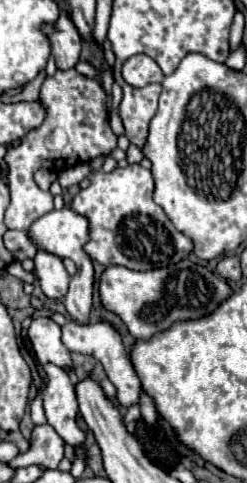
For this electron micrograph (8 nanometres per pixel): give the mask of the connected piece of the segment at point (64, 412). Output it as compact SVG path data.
M47 364L47 386L45 386L45 416L47 422L55 428L55 432L65 440L69 446L79 446L85 442L85 432L79 430L77 418L77 400L75 388L69 380L67 372Z

